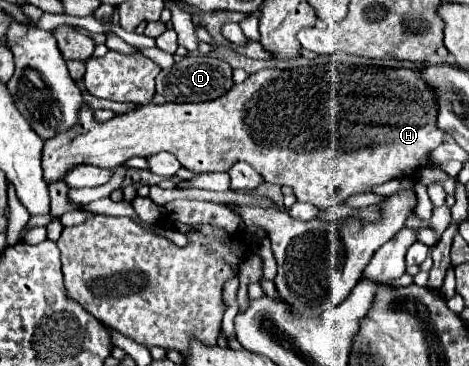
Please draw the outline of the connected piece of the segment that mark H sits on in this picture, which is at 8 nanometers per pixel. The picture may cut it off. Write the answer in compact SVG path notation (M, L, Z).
M327 63L327 65L313 65L313 67L299 67L299 69L263 69L257 71L253 75L249 75L243 83L233 85L227 95L221 95L221 99L209 101L209 103L163 103L163 105L143 105L137 111L131 111L127 115L115 115L113 119L99 123L95 121L93 113L95 109L91 105L87 105L87 101L83 101L81 107L81 119L77 123L77 127L73 127L73 131L63 131L61 135L55 135L53 139L45 141L43 153L41 153L41 167L45 171L45 181L57 183L65 179L65 171L69 171L69 167L77 167L81 163L89 163L95 167L107 167L107 169L115 169L119 165L123 165L125 161L129 161L131 157L149 157L161 151L173 153L177 157L177 161L193 171L193 173L209 173L209 171L229 171L229 167L233 167L233 163L237 161L245 161L249 163L265 181L275 183L275 185L287 185L293 189L293 195L297 197L297 201L309 201L313 203L317 209L329 209L335 205L343 205L351 195L357 193L369 193L375 185L383 185L387 181L393 181L397 177L403 175L415 175L419 169L427 167L429 161L429 151L433 151L437 145L443 143L445 133L437 127L437 95L433 91L433 87L427 87L429 83L423 81L421 69L407 69L407 67L379 67L379 65L347 65L347 63Z

